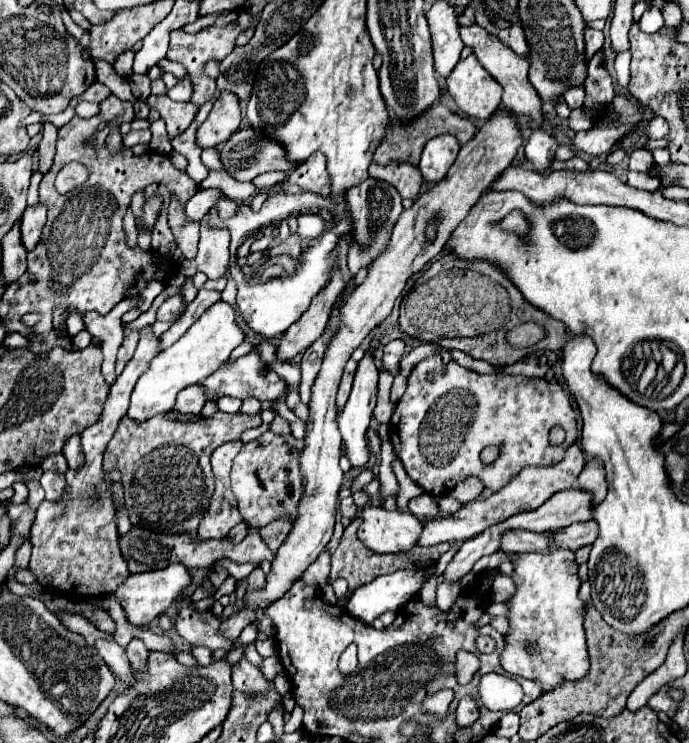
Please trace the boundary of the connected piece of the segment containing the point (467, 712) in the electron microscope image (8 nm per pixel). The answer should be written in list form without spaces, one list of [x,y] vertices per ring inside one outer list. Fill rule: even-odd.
[[[464,696],[458,704],[458,710],[456,710],[456,722],[458,726],[470,726],[472,722],[476,722],[480,716],[480,708],[476,704],[476,700],[472,696]]]

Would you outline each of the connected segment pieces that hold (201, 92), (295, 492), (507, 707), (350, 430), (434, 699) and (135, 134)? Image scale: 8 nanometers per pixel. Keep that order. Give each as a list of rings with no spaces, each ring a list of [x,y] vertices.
[[[242,6],[238,10],[232,10],[232,12],[226,12],[226,14],[218,16],[212,26],[208,26],[208,28],[196,32],[196,34],[188,34],[184,30],[174,30],[174,34],[170,36],[170,48],[168,48],[166,58],[174,60],[174,62],[180,62],[182,66],[186,66],[186,70],[190,74],[190,80],[192,80],[192,88],[194,88],[192,90],[192,98],[190,98],[192,104],[204,104],[206,100],[210,100],[210,94],[214,94],[214,90],[216,90],[216,82],[214,82],[214,78],[210,78],[204,72],[204,64],[208,60],[222,62],[232,52],[232,42],[236,40],[236,36],[240,32],[246,32],[248,28],[256,28],[258,18],[260,18],[258,14],[250,14]]]
[[[264,432],[256,440],[242,446],[240,454],[234,458],[232,466],[232,492],[238,498],[240,514],[244,522],[252,528],[262,528],[280,516],[296,518],[296,508],[302,498],[302,478],[298,470],[298,454],[302,450],[302,440],[288,436],[278,436],[274,432]]]
[[[491,672],[480,678],[478,694],[484,706],[492,711],[510,712],[524,696],[520,684],[504,674]]]
[[[368,350],[366,356],[358,364],[358,372],[354,376],[354,386],[352,386],[350,398],[348,398],[342,414],[338,414],[338,428],[340,428],[340,434],[342,434],[344,456],[350,460],[350,466],[358,468],[358,470],[366,468],[368,460],[370,460],[366,430],[368,430],[368,424],[370,424],[370,418],[372,418],[372,410],[376,406],[376,384],[378,384],[378,368],[374,364],[372,350]]]
[[[438,690],[436,694],[432,694],[430,698],[426,698],[422,702],[422,710],[426,714],[432,714],[436,720],[444,720],[448,710],[450,710],[450,702],[454,698],[452,690]]]
[[[130,130],[126,136],[124,136],[124,146],[126,148],[132,148],[136,144],[150,144],[150,130]]]

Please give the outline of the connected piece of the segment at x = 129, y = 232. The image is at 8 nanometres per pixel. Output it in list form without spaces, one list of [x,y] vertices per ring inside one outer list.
[[[130,208],[126,212],[126,216],[124,216],[124,232],[126,232],[126,246],[134,248],[136,246],[136,238],[138,238],[138,228],[136,228],[136,218],[134,218]]]

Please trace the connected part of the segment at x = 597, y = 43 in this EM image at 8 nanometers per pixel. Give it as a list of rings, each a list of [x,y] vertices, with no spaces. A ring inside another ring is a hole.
[[[586,28],[584,30],[584,42],[586,42],[586,48],[584,48],[584,52],[586,52],[586,62],[598,52],[598,50],[602,50],[602,46],[604,46],[604,34],[600,32],[600,30],[592,30],[592,28]]]

